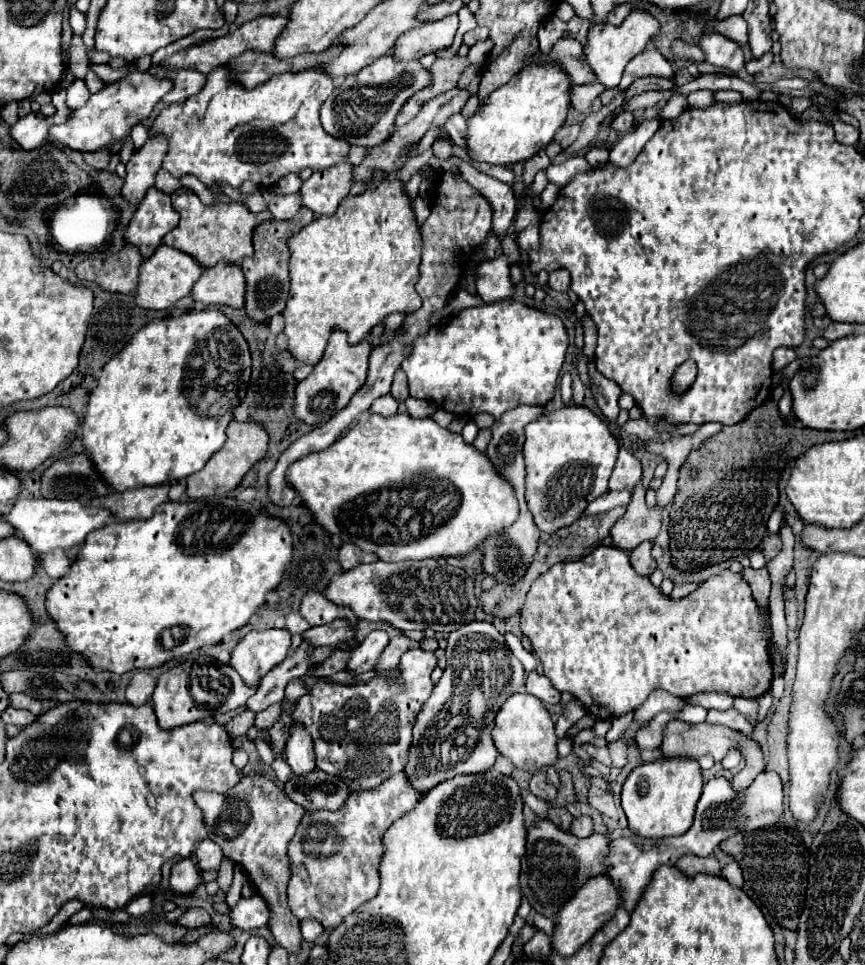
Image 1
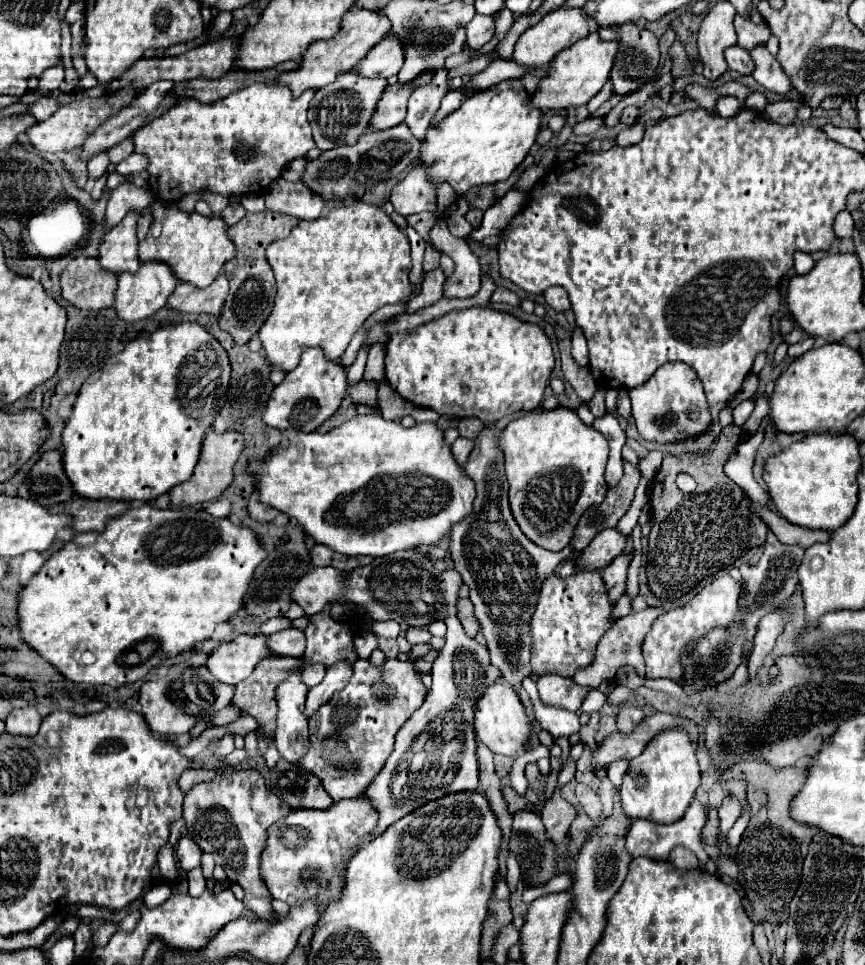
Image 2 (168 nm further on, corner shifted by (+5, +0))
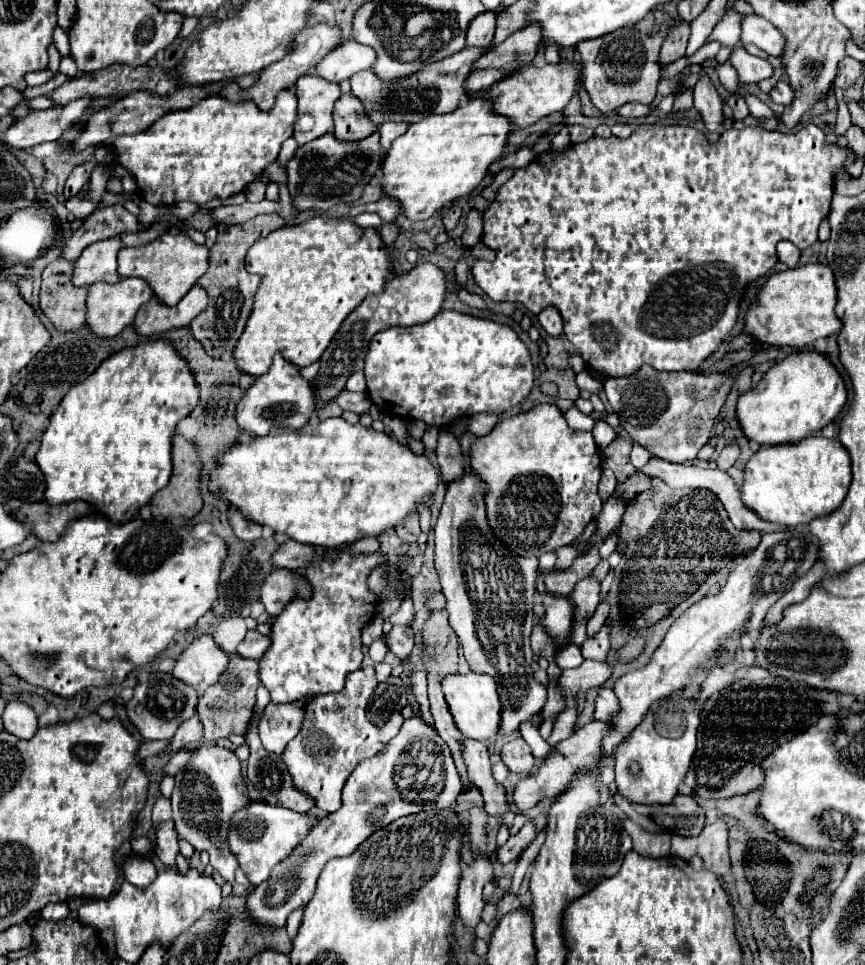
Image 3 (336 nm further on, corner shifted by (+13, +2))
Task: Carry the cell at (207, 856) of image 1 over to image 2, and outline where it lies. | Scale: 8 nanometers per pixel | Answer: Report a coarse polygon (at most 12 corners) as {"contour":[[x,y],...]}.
{"contour":[[182,836],[176,844],[176,862],[182,870],[200,864],[202,850]]}

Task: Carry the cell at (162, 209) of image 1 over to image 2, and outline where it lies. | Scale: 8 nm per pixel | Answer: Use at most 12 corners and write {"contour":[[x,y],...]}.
{"contour":[[138,214],[114,226],[98,248],[106,272],[134,274]]}

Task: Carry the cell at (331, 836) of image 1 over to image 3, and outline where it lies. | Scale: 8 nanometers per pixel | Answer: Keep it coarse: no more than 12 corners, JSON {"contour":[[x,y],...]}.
{"contour":[[254,802],[228,846],[254,886],[302,842],[314,814]]}

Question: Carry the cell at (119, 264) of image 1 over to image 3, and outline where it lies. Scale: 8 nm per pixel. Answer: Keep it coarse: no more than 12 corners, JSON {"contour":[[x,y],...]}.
{"contour":[[74,262],[42,272],[40,308],[58,330],[86,322],[86,286]]}

